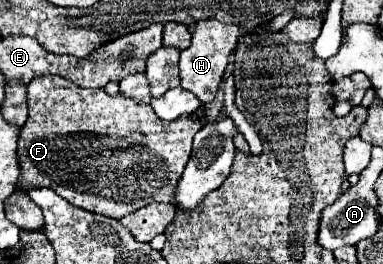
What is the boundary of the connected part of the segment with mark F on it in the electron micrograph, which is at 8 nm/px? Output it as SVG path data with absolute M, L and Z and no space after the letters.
M54 75L32 79L28 83L28 121L18 139L20 177L16 191L28 193L30 189L48 187L80 209L114 219L122 219L154 201L172 203L174 187L192 151L192 137L200 127L202 123L192 117L162 121L150 105L134 103L122 95L110 97L104 89L84 89Z

